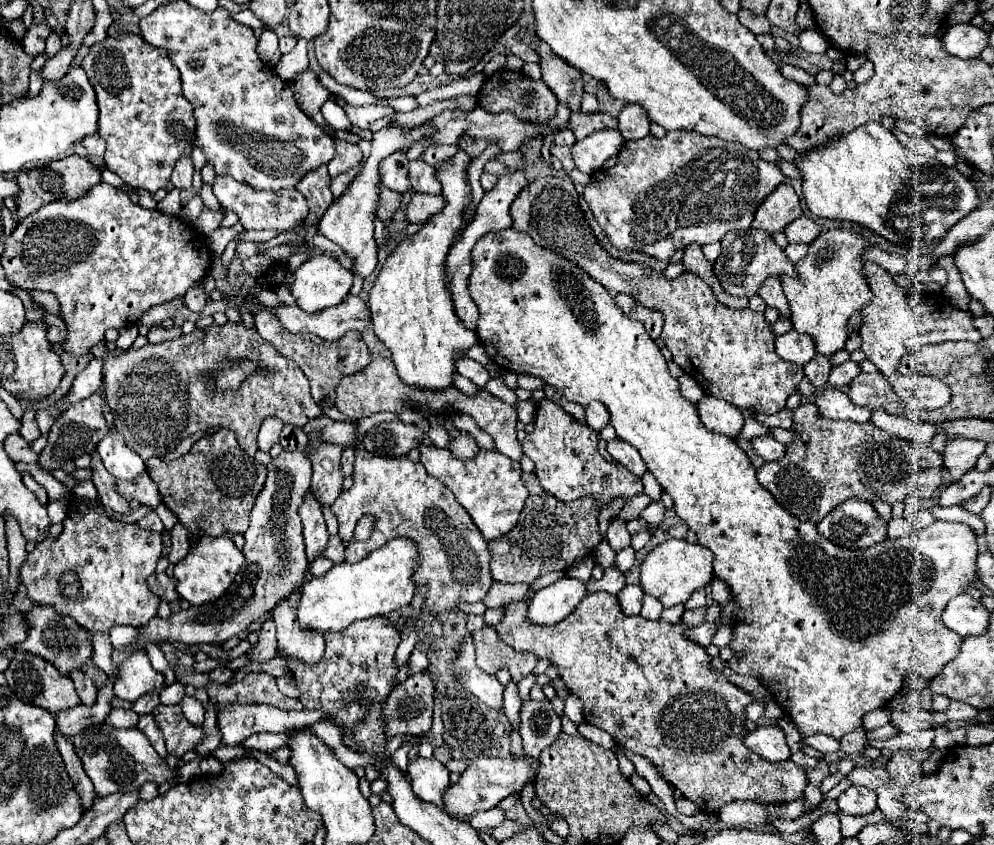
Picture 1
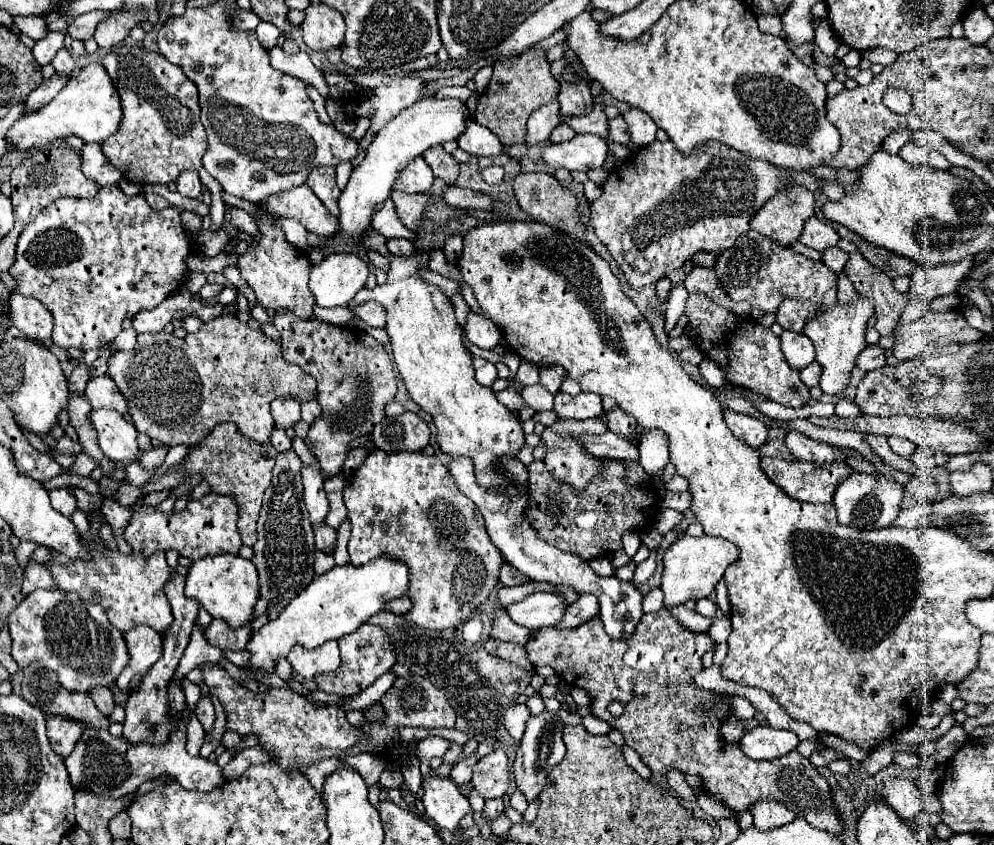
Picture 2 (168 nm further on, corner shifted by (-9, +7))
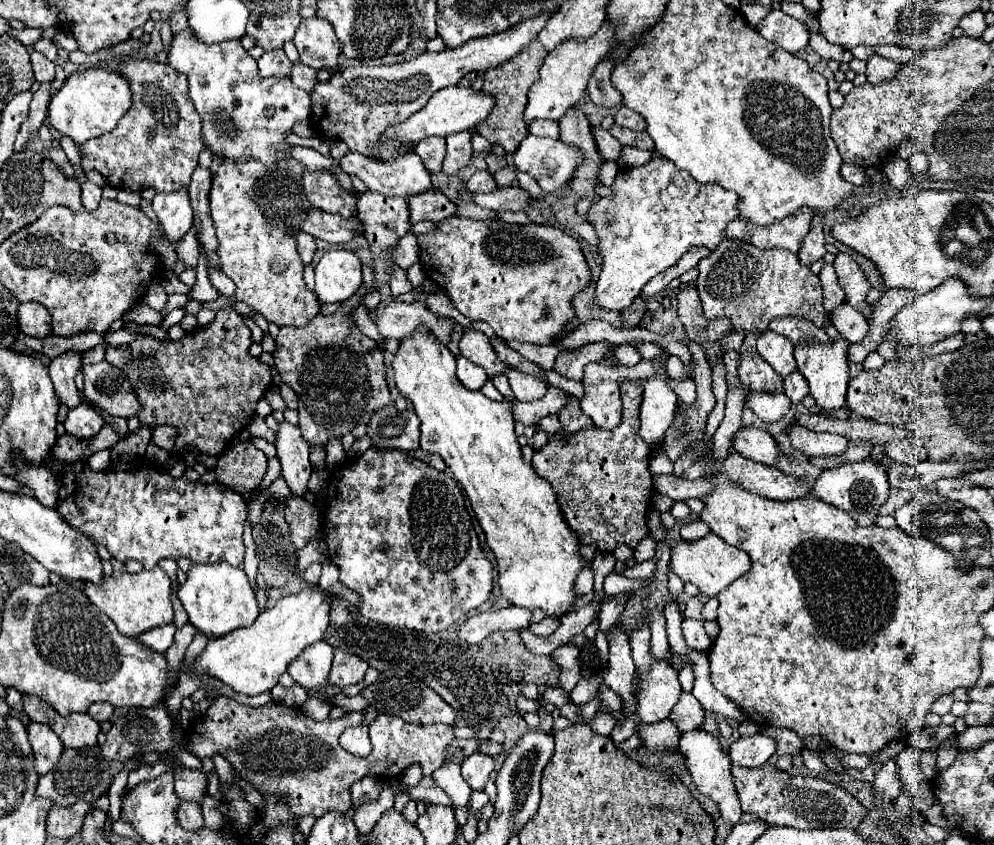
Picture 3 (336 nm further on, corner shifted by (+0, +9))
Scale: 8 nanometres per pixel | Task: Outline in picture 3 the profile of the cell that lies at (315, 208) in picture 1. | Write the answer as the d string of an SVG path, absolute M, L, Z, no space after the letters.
M304 169L302 187L310 205L316 209L340 215L344 219L350 219L356 213L356 195L344 191L328 169Z

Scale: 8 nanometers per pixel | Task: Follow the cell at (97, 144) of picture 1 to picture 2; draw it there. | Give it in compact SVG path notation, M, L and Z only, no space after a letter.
M99 143L83 145L81 149L81 161L83 161L83 173L89 181L97 183L99 187L117 185L121 181L121 173L105 159Z

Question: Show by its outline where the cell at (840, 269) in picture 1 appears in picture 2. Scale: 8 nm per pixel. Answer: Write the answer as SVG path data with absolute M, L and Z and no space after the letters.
M859 297L855 303L841 307L833 305L827 311L821 311L817 319L811 319L805 325L805 335L813 341L815 345L815 361L823 367L821 373L821 391L833 397L845 397L845 389L849 385L851 371L855 367L857 355L867 347L865 343L865 329L867 329L867 319L873 315L873 301L867 297Z

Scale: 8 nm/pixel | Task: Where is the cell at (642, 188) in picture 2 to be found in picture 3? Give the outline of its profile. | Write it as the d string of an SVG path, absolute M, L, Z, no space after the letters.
M652 149L652 159L648 163L620 169L610 189L610 197L600 197L588 209L588 221L596 229L600 239L598 251L604 259L600 279L596 283L596 301L598 305L614 311L628 309L652 277L676 265L678 259L692 247L706 247L708 251L714 251L726 239L726 225L738 217L740 197L736 193L720 187L718 183L698 183L686 171L678 171L670 159L658 155L656 149Z

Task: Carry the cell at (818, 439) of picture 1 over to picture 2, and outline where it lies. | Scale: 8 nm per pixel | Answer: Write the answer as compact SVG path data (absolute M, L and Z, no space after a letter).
M761 457L761 469L791 499L807 501L807 503L831 503L837 483L843 481L851 473L851 469L845 463L843 465L837 465L837 463L813 465L809 461L783 461L783 459L773 459L773 457Z

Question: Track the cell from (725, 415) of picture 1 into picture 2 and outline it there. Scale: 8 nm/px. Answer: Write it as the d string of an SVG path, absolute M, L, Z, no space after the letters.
M725 409L725 423L737 439L741 439L745 445L753 447L755 451L759 451L759 447L769 437L769 431L761 421L749 417L749 415L743 415L743 413L735 413L735 411Z

